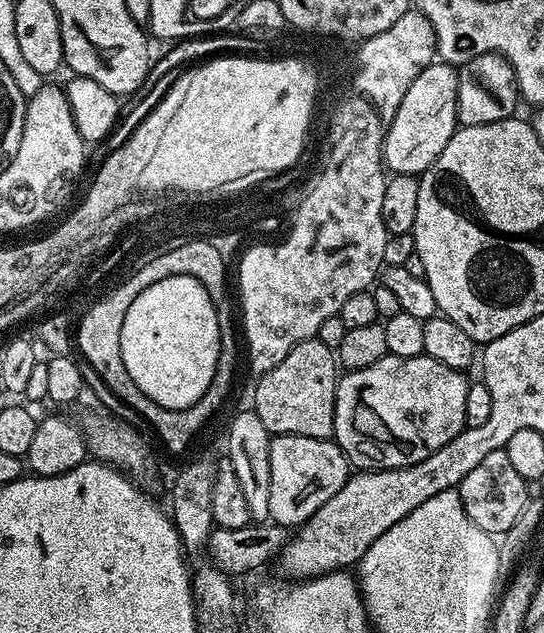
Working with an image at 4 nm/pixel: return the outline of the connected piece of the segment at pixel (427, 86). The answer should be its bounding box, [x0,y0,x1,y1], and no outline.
[381,63,457,175]

